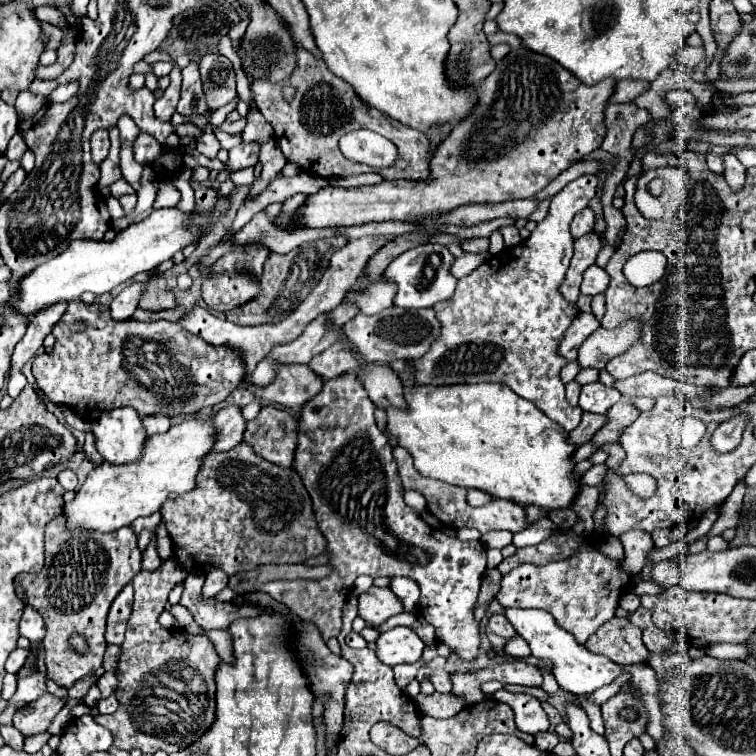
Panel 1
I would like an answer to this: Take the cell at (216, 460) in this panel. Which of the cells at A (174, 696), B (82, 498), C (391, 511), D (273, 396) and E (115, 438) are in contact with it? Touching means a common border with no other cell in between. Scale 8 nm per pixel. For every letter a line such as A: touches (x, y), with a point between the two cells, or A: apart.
A: touches (180, 564)
B: touches (192, 488)
C: touches (311, 508)
D: apart
E: apart

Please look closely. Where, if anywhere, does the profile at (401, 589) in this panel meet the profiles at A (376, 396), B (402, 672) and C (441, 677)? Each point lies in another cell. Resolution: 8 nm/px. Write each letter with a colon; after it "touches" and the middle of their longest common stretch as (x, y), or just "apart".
A: apart
B: apart
C: apart

